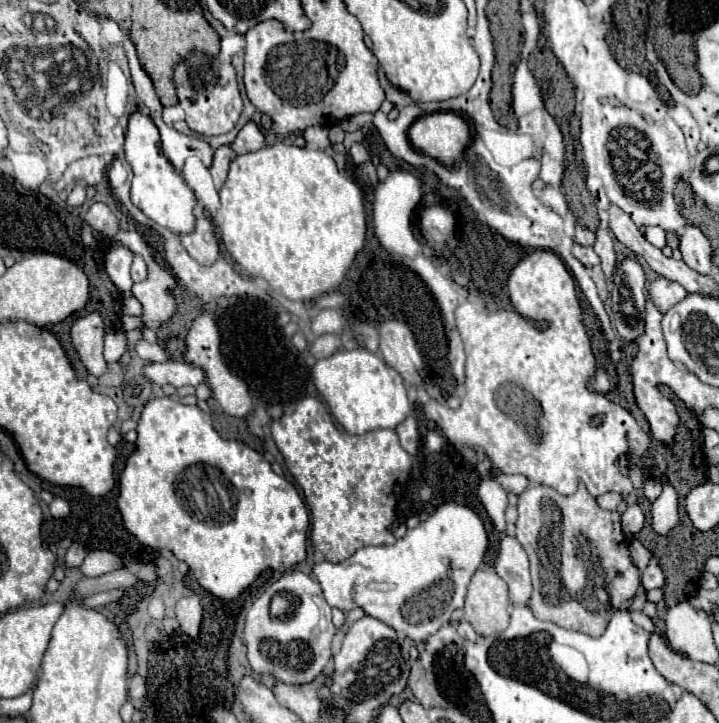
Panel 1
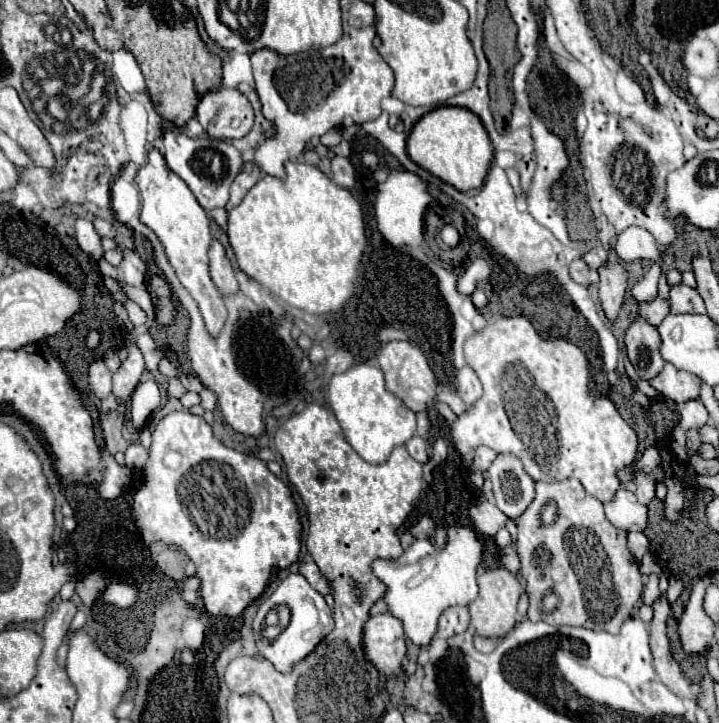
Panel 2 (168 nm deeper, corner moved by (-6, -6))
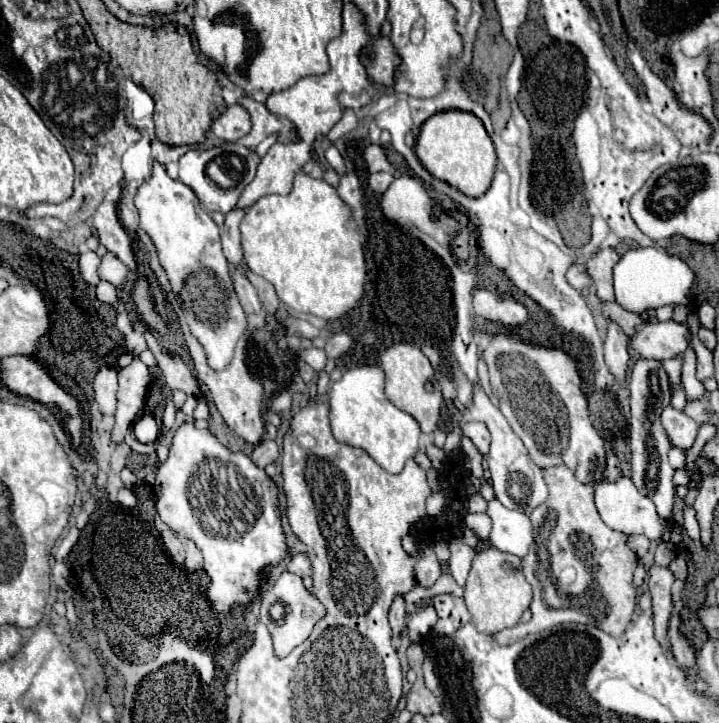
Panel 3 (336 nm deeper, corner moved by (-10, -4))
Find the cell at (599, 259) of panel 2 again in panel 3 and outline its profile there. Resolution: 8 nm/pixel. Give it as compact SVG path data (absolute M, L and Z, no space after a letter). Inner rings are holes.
M604 247L598 253L594 253L588 263L588 275L592 277L592 283L596 287L596 295L602 301L614 301L614 291L612 291L612 267L616 265L618 253L612 247Z

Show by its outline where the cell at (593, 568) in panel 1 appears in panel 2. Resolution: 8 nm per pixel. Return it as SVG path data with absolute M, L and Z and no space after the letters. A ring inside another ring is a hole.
M568 479L568 481L560 481L560 483L546 483L546 481L538 481L536 483L536 497L530 503L530 507L516 519L516 527L518 527L518 553L522 559L522 577L526 579L526 593L530 597L530 609L528 609L528 617L530 621L546 621L550 625L572 625L572 627L586 627L592 631L608 631L608 633L618 633L620 625L624 621L624 617L628 617L634 609L636 603L640 603L642 597L642 575L640 575L640 565L634 559L634 555L628 551L626 547L626 531L614 527L606 513L604 513L604 505L602 501L598 501L596 497L592 497L580 481L576 479ZM552 591L560 597L556 609L552 609Z

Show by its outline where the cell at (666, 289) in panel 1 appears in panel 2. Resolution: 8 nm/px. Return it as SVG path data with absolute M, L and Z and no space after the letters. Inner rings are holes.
M656 295L654 301L640 303L638 305L638 313L644 315L652 325L660 325L662 319L670 313L670 299L664 299L664 297Z

